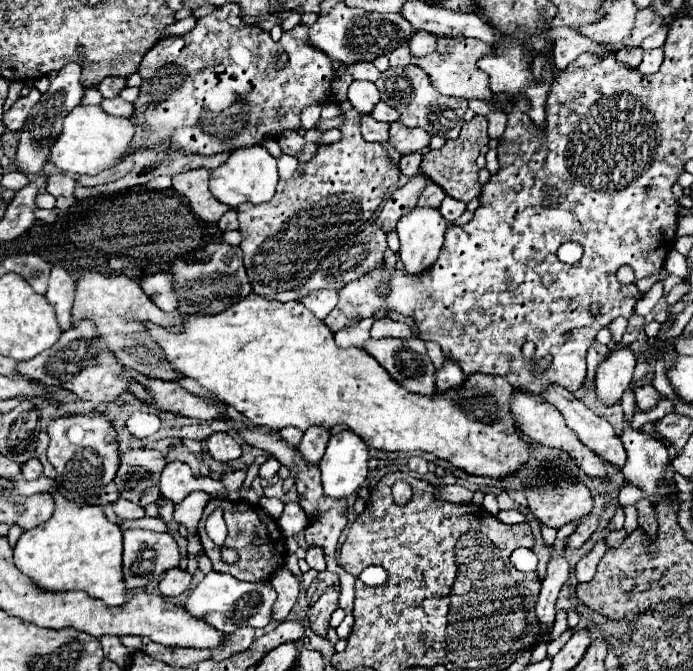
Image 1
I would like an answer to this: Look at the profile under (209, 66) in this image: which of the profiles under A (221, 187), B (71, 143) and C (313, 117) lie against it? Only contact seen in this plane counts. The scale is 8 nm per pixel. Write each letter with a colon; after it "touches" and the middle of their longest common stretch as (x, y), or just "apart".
A: touches (244, 146)
B: touches (133, 135)
C: touches (304, 108)

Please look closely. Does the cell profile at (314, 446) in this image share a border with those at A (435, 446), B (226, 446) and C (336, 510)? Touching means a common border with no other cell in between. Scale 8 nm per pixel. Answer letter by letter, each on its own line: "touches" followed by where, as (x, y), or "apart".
A: touches (316, 425)
B: apart
C: touches (304, 458)

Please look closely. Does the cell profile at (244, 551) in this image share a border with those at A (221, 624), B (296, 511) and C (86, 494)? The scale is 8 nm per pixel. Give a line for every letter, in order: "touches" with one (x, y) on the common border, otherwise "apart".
A: touches (238, 578)
B: touches (279, 529)
C: apart

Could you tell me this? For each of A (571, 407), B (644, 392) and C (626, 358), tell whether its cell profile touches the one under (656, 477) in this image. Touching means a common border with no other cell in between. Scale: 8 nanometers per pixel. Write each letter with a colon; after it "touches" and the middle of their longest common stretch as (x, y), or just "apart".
A: touches (625, 451)
B: touches (635, 395)
C: touches (631, 379)

